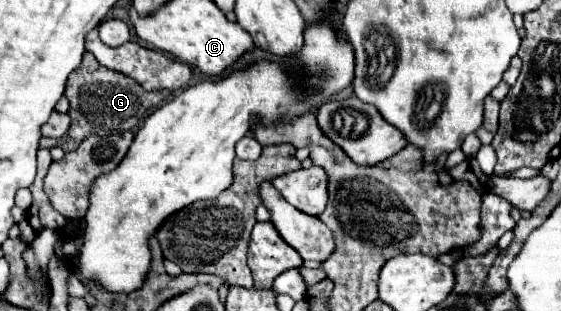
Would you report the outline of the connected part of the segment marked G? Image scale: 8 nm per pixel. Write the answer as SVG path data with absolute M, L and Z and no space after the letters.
M86 51L82 57L82 65L74 69L74 73L70 73L64 95L70 101L70 131L62 139L40 139L40 147L50 149L58 145L64 151L74 151L82 143L82 139L92 133L106 135L138 129L142 121L170 97L170 91L144 91L138 81L118 71L110 71L108 67L100 65L92 53Z

